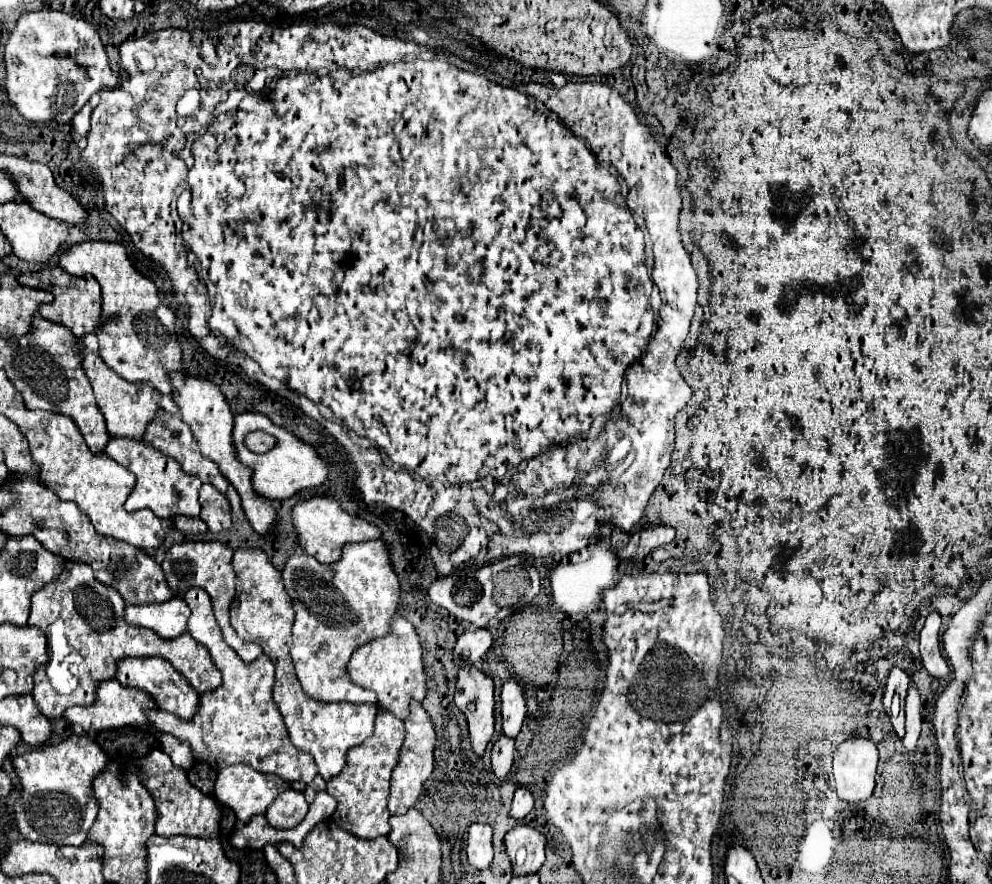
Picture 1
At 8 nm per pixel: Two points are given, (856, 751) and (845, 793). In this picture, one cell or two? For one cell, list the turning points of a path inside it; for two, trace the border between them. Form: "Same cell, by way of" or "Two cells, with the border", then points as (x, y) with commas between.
Same cell, by way of (855, 772)

